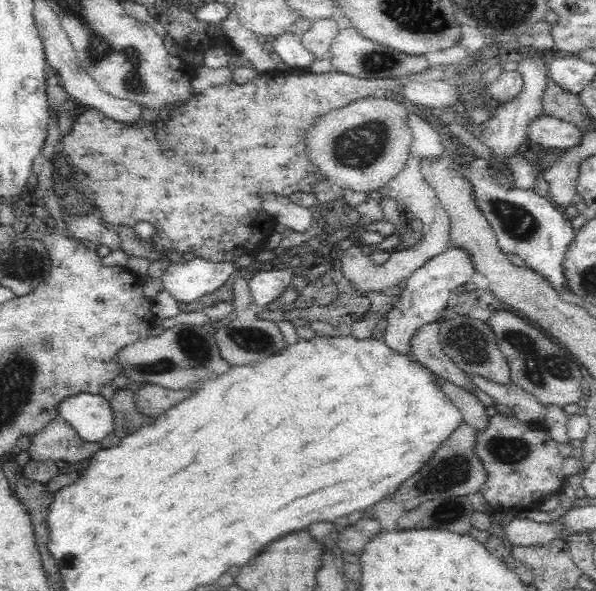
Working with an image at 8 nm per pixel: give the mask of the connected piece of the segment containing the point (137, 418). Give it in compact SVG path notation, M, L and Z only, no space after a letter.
M134 386L122 390L117 389L108 399L113 414L113 429L100 441L101 449L115 447L122 437L127 437L141 426L152 423L151 417L141 415L134 406L134 391Z

